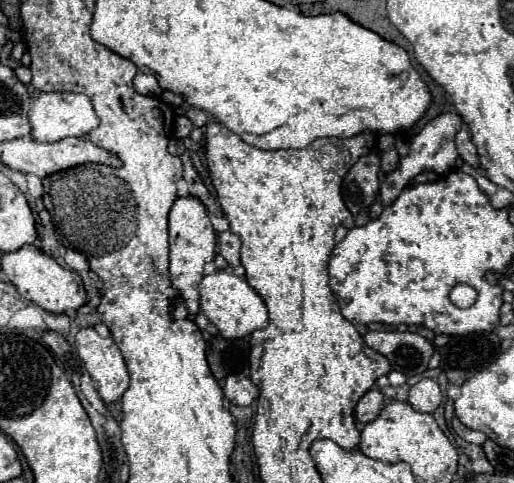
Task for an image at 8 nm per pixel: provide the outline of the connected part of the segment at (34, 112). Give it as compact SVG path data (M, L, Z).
M44 92L32 100L28 122L32 126L32 138L36 142L58 142L68 136L86 136L92 128L98 126L100 120L88 96L76 92Z

